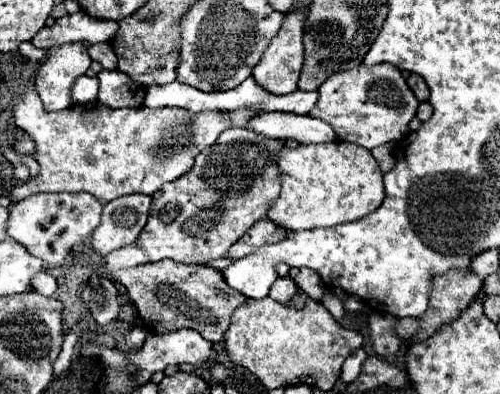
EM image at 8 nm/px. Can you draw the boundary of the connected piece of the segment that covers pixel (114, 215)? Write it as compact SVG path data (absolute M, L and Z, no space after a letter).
M128 194L120 196L102 210L102 222L92 234L92 248L102 256L132 244L142 232L150 210L150 196Z

